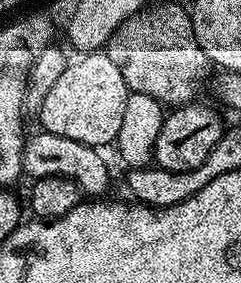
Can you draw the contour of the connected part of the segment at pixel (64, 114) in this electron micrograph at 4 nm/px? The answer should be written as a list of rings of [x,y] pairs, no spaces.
[[[103,50],[81,54],[73,63],[71,60],[65,66],[62,77],[58,77],[54,85],[50,85],[50,93],[46,93],[46,101],[42,101],[42,109],[38,113],[39,126],[50,133],[58,133],[58,137],[70,137],[70,141],[82,141],[91,147],[104,149],[107,143],[108,146],[115,144],[119,137],[129,94],[118,65],[114,65],[114,61],[110,61],[110,57]]]

